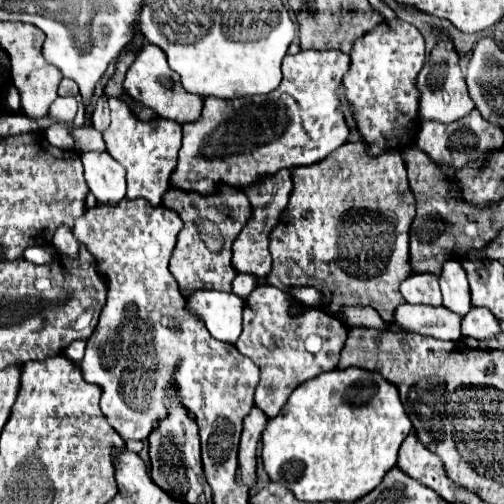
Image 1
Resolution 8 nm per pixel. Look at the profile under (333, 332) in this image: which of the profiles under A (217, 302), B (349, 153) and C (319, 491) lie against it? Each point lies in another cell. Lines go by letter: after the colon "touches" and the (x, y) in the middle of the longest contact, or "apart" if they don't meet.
A: touches (242, 322)
B: touches (276, 287)
C: touches (299, 385)

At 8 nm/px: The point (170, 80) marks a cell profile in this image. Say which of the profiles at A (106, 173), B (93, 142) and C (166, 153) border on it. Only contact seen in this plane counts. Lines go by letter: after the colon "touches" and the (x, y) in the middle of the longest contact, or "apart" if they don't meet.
A: apart
B: apart
C: touches (168, 120)

